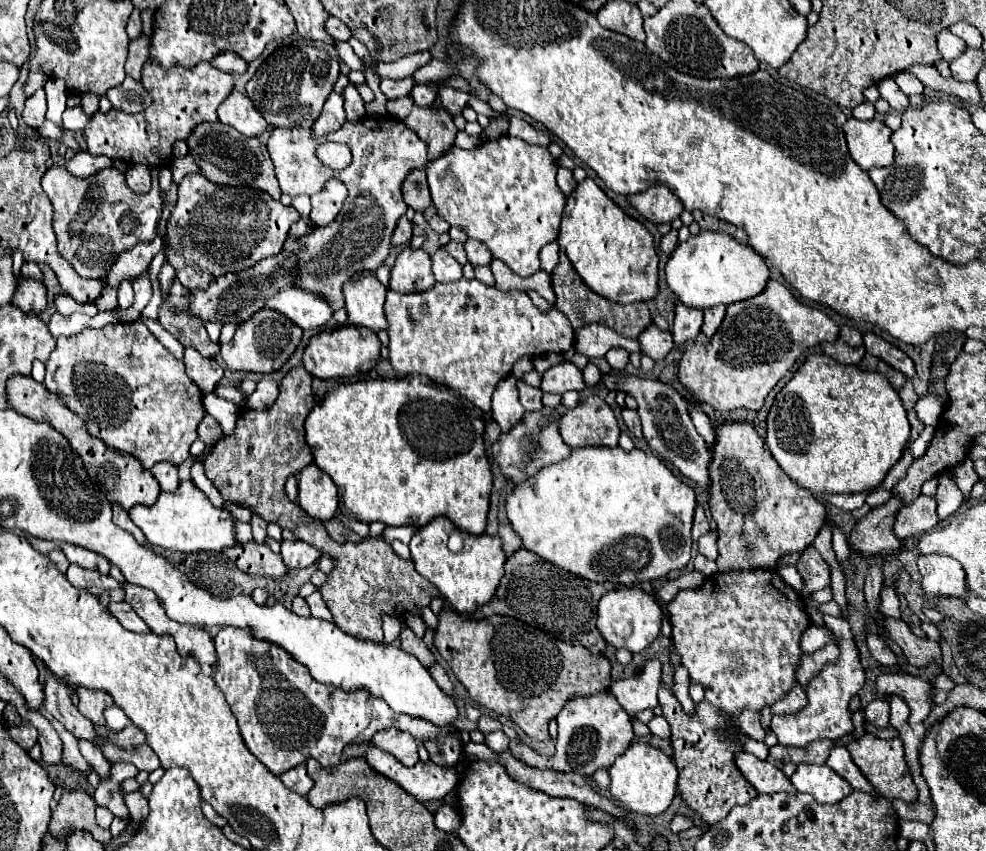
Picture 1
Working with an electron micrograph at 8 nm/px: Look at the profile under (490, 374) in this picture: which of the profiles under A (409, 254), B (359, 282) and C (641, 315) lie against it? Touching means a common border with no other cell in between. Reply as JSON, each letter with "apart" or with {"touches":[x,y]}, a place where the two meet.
{"A":{"touches":[410,292]},"B":{"touches":[384,309]},"C":{"touches":[565,317]}}

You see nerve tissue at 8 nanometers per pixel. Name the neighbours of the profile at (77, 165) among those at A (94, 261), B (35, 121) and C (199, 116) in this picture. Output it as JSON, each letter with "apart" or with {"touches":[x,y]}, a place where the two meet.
{"A":{"touches":[86,176]},"B":"apart","C":{"touches":[98,154]}}

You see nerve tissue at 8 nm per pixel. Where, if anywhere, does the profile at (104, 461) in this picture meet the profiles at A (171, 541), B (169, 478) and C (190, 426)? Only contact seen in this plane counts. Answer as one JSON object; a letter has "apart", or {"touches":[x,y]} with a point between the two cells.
{"A":{"touches":[146,504]},"B":{"touches":[156,479]},"C":{"touches":[89,431]}}

